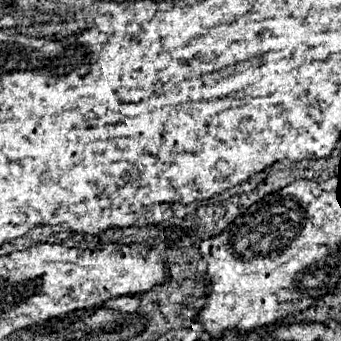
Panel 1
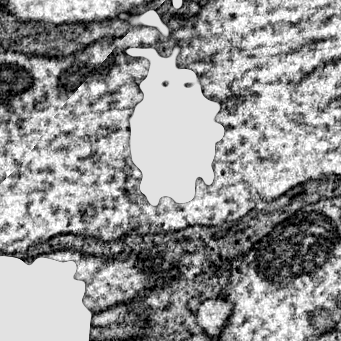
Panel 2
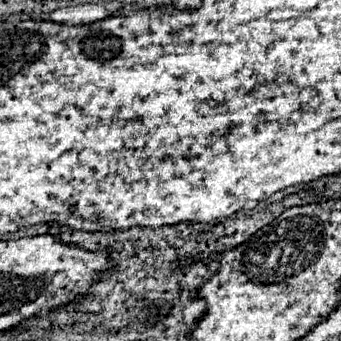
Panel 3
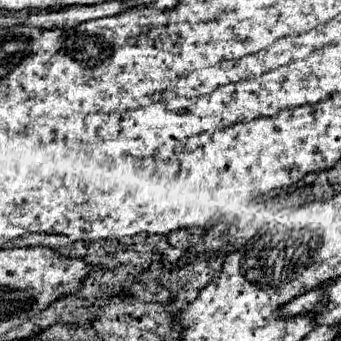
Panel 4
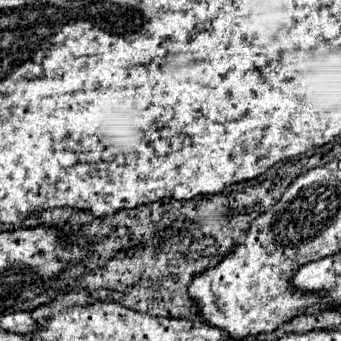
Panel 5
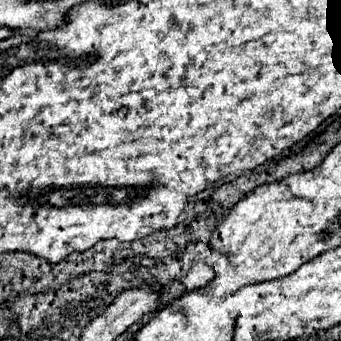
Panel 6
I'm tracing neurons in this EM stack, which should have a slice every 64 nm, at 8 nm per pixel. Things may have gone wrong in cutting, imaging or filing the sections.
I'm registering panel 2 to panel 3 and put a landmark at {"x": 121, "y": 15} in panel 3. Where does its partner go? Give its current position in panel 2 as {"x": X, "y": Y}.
{"x": 100, "y": 40}

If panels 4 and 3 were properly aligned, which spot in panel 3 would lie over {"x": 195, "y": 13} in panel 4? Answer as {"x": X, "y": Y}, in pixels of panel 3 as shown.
{"x": 212, "y": 9}

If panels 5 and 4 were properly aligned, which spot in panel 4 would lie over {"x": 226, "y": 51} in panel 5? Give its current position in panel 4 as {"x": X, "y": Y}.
{"x": 196, "y": 83}

